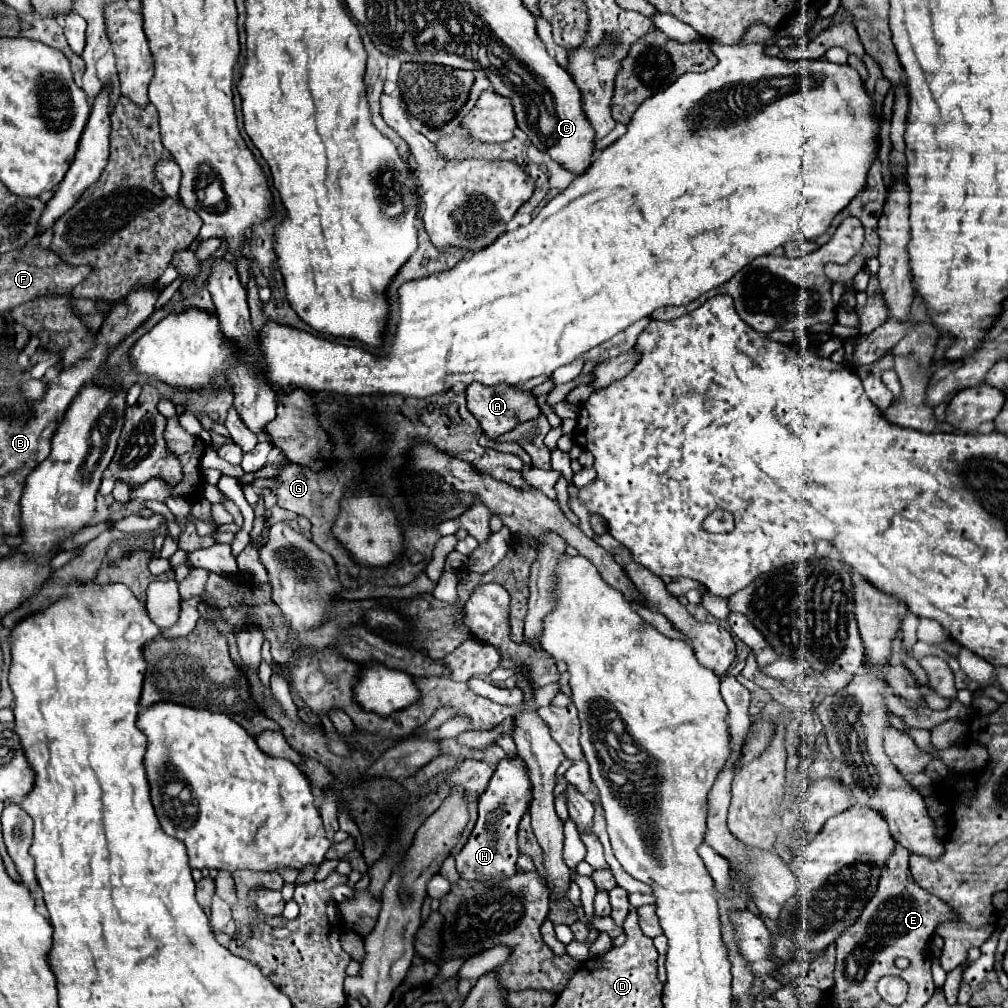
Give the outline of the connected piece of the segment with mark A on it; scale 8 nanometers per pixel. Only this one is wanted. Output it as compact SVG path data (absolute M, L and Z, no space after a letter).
M471 382L465 390L467 394L467 408L469 412L477 418L477 422L481 424L485 436L489 440L497 440L501 434L511 432L513 428L517 428L521 422L533 420L541 414L539 406L537 406L537 398L533 396L531 390L521 390L517 386L509 386L509 384L497 384L497 386L481 386L479 382Z

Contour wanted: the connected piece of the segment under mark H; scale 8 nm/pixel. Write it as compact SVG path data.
M503 758L497 764L495 774L489 780L489 786L485 794L481 794L477 804L477 824L463 846L463 850L455 856L457 872L465 880L477 880L477 882L497 882L497 878L511 878L517 868L517 826L527 812L531 802L531 786L527 776L527 766L521 762L521 758Z

